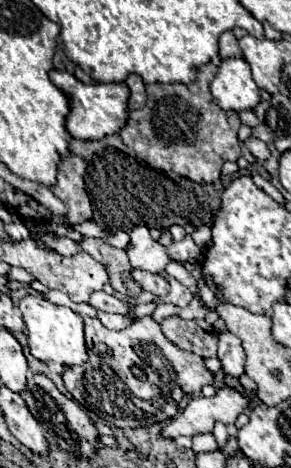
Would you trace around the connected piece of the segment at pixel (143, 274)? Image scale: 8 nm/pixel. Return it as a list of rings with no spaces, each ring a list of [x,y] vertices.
[[[130,267],[128,277],[130,277],[134,283],[138,283],[144,291],[150,291],[150,293],[154,293],[154,295],[158,295],[158,297],[168,295],[170,285],[168,285],[168,281],[166,281],[160,273],[152,273],[152,271],[144,271],[144,269],[134,269],[134,267]]]

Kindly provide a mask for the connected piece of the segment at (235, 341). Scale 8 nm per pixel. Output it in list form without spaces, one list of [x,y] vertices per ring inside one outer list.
[[[220,333],[220,343],[218,343],[218,359],[222,365],[222,371],[232,377],[240,377],[244,373],[244,363],[246,355],[242,349],[242,343],[236,335],[232,333]]]

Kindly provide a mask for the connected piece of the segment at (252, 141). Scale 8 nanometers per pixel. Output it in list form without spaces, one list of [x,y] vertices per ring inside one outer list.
[[[250,137],[244,141],[244,145],[250,149],[250,153],[256,157],[256,159],[268,159],[270,157],[270,149],[268,149],[268,143],[256,139],[256,137]]]

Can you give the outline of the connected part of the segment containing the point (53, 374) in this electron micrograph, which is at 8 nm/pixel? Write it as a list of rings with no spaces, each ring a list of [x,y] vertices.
[[[53,361],[48,362],[47,365],[50,369],[48,373],[49,378],[53,381],[53,383],[56,385],[59,391],[61,391],[64,395],[66,395],[66,397],[72,399],[72,396],[70,395],[70,393],[66,391],[62,380],[62,375],[65,367]]]

